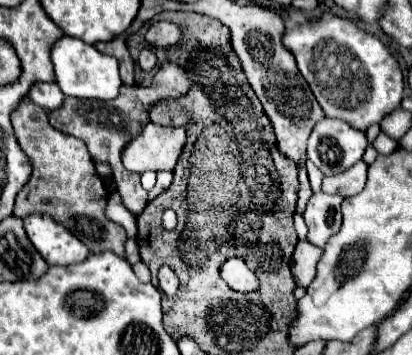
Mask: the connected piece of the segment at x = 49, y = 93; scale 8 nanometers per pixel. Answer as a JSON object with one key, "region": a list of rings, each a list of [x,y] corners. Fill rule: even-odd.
{"region":[[[36,84],[30,90],[30,100],[44,110],[58,110],[64,104],[64,94],[56,84]]]}

